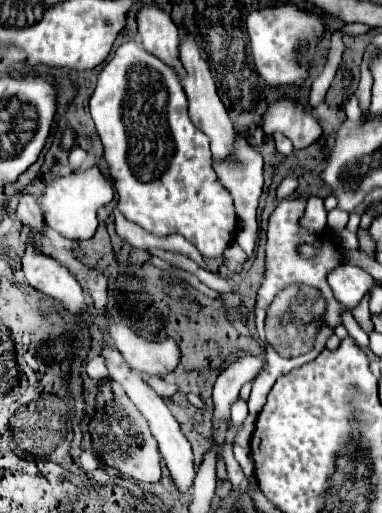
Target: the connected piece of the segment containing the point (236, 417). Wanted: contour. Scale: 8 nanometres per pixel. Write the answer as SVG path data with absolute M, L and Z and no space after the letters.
M237 400L237 402L231 406L231 428L227 430L225 444L233 444L237 432L241 430L241 424L245 422L245 418L247 418L247 402Z

